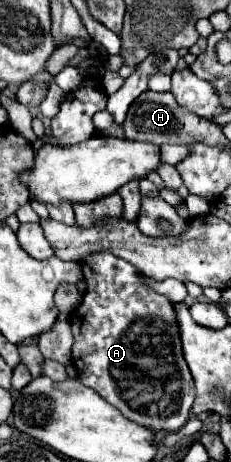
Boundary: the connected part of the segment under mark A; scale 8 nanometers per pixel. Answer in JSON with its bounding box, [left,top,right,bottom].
[70,252,195,430]

